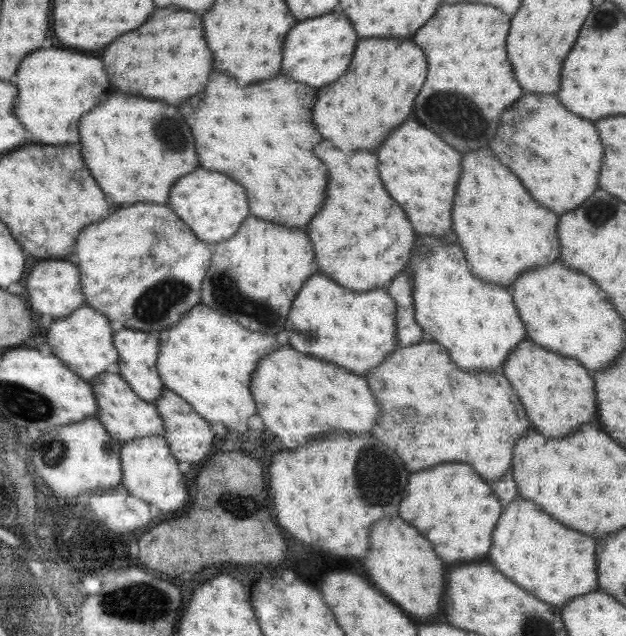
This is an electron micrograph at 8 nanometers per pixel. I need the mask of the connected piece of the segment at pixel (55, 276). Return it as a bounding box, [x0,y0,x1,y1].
[26,260,84,319]

